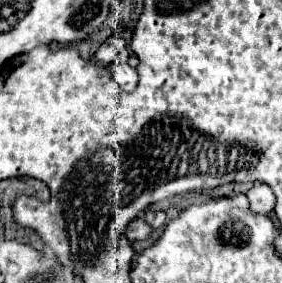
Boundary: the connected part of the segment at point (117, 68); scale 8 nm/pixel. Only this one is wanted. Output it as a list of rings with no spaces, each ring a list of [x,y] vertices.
[[[113,63],[111,65],[111,73],[115,83],[123,89],[123,91],[133,91],[137,87],[137,71],[133,67],[129,67],[127,63]]]

